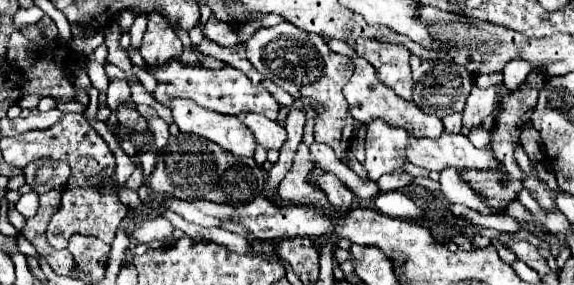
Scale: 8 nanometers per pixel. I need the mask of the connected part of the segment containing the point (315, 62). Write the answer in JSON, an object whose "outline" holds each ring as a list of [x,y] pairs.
{"outline":[[[280,22],[272,28],[260,28],[248,42],[246,42],[246,58],[254,64],[254,68],[270,78],[276,86],[284,88],[292,96],[306,96],[314,98],[324,106],[322,116],[314,126],[314,140],[330,146],[336,156],[344,154],[352,140],[354,140],[354,118],[348,110],[348,102],[342,94],[344,84],[350,80],[354,72],[354,64],[350,58],[334,54],[322,38],[316,34],[306,34],[290,22]]]}

